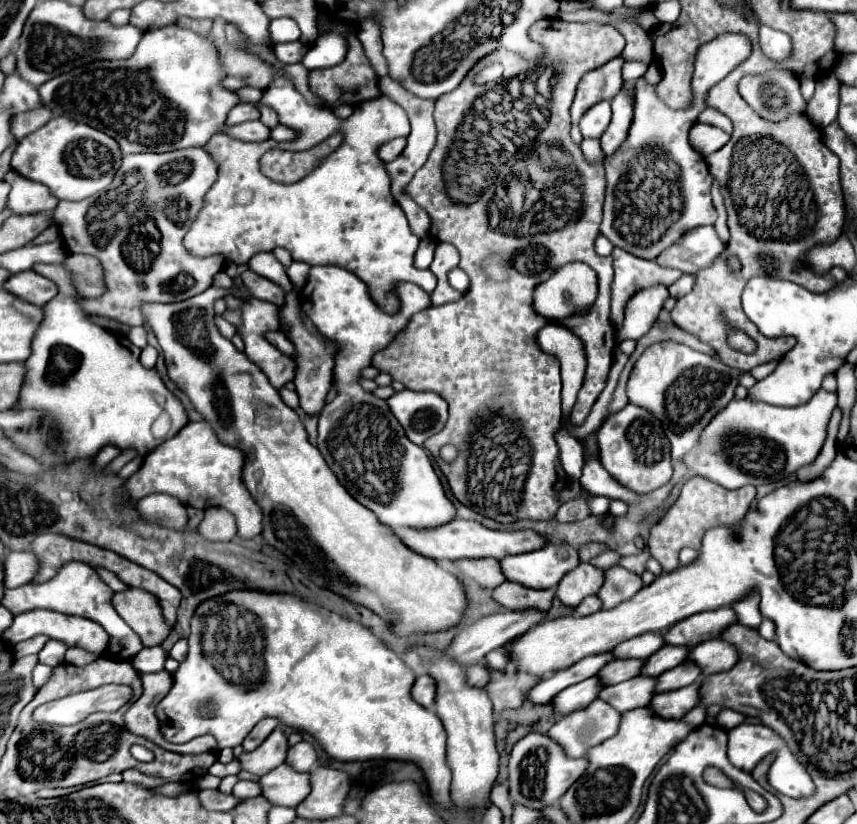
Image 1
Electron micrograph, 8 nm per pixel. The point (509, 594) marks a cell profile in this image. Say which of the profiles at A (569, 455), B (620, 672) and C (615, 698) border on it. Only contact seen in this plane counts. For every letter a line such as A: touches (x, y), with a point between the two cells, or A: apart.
A: apart
B: apart
C: apart

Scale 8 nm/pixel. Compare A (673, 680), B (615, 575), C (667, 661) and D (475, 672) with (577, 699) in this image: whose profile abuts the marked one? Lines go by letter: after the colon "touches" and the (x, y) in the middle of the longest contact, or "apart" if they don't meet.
A: apart
B: apart
C: apart
D: apart

